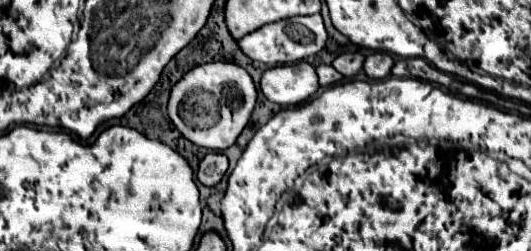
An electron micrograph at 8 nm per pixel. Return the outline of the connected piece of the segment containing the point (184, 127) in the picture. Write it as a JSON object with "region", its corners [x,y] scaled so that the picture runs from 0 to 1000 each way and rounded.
{"region":[[[401,243],[371,259],[345,299],[337,331],[326,339],[318,386],[318,466],[326,498],[375,586],[401,602],[420,602],[443,570],[461,498],[473,474],[473,450],[484,410],[484,347],[473,299],[431,243]]]}

